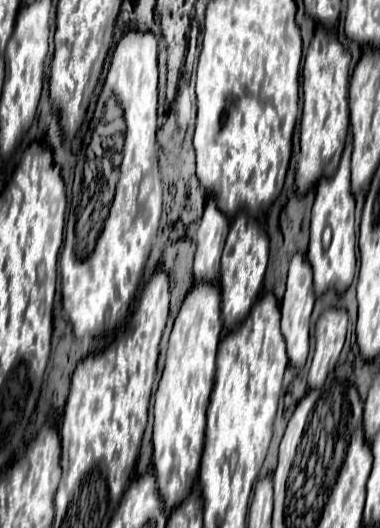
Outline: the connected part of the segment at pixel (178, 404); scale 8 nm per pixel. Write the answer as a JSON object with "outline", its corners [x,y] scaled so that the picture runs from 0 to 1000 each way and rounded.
{"outline":[[[513,536],[476,574],[445,638],[434,699],[408,744],[403,801],[403,888],[439,968],[466,960],[503,930],[524,896],[539,828],[539,778],[561,741],[566,672],[582,646],[582,547],[561,536]]]}

